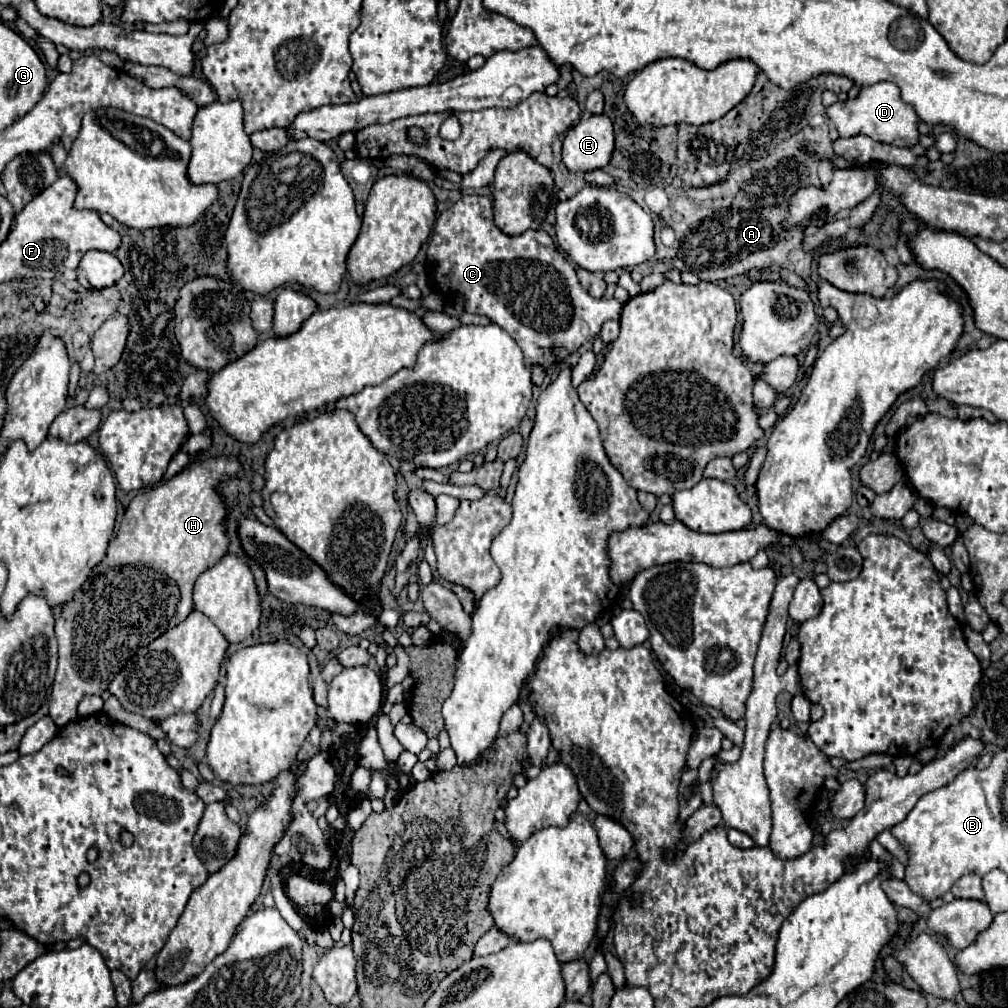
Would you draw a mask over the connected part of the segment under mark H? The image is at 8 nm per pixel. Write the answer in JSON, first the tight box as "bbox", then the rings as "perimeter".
{"bbox":[49,459,243,727],"perimeter":[[[205,459],[201,463],[193,463],[189,469],[183,469],[181,473],[177,473],[175,477],[171,477],[169,481],[165,481],[163,485],[159,487],[153,487],[145,493],[139,493],[137,497],[131,499],[127,511],[125,511],[125,517],[121,521],[121,527],[117,531],[117,537],[111,539],[109,543],[109,549],[107,549],[107,557],[91,571],[89,579],[85,581],[85,585],[81,587],[81,591],[75,593],[73,601],[69,601],[65,607],[61,607],[61,613],[59,613],[59,619],[55,621],[55,637],[57,637],[57,643],[59,643],[59,665],[57,665],[57,675],[55,675],[55,685],[53,685],[53,693],[51,693],[51,703],[49,703],[49,715],[51,719],[55,721],[57,727],[65,727],[67,723],[75,721],[77,719],[77,705],[81,703],[81,699],[85,695],[101,695],[103,691],[107,691],[109,683],[113,681],[113,677],[121,671],[121,667],[127,663],[127,659],[141,647],[153,643],[159,635],[163,635],[167,629],[173,629],[177,627],[181,621],[187,619],[187,615],[191,613],[191,591],[193,591],[193,583],[195,579],[207,571],[209,567],[213,567],[225,553],[227,553],[227,535],[223,531],[223,525],[221,521],[225,519],[227,515],[227,509],[225,509],[225,503],[223,499],[219,497],[217,493],[217,483],[229,475],[239,475],[243,471],[241,463],[237,459]]]}

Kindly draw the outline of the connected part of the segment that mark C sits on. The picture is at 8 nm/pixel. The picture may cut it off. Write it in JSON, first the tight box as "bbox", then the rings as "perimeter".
{"bbox":[427,195,623,369],"perimeter":[[[463,195],[453,207],[439,215],[427,247],[427,275],[435,293],[437,277],[449,277],[451,289],[447,289],[445,299],[461,295],[465,299],[465,311],[485,315],[487,319],[497,323],[523,349],[527,365],[541,363],[545,369],[553,369],[557,365],[555,355],[551,355],[551,347],[559,347],[563,355],[571,355],[585,341],[599,335],[605,321],[617,321],[623,307],[617,299],[595,299],[587,295],[587,291],[583,291],[577,281],[575,267],[561,255],[551,235],[543,229],[529,229],[515,237],[505,235],[493,223],[493,201],[481,195]]]}

